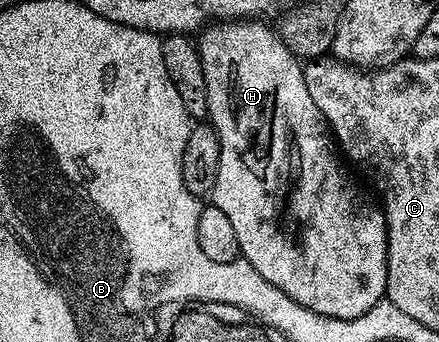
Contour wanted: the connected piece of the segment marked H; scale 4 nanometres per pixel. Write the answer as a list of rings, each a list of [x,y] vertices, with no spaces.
[[[244,18],[241,20],[220,20],[211,22],[206,25],[198,33],[197,43],[199,46],[199,57],[201,58],[201,70],[205,70],[205,90],[209,90],[209,110],[207,115],[209,123],[215,129],[217,138],[221,142],[221,162],[217,162],[217,182],[212,186],[209,193],[210,203],[217,206],[217,210],[223,211],[229,218],[229,223],[233,225],[233,230],[237,234],[237,246],[242,259],[249,262],[249,266],[253,266],[253,270],[257,270],[257,274],[261,274],[261,278],[265,278],[265,282],[273,282],[273,286],[277,286],[277,290],[285,290],[285,294],[289,294],[289,298],[293,298],[293,302],[297,302],[301,306],[305,306],[309,310],[313,310],[317,314],[325,314],[329,318],[341,318],[342,320],[352,320],[361,314],[365,314],[369,310],[373,310],[373,306],[377,306],[379,300],[384,299],[387,294],[387,219],[383,213],[382,207],[374,199],[366,200],[361,193],[355,189],[355,184],[351,181],[349,173],[343,169],[344,161],[341,159],[340,149],[337,147],[337,141],[332,133],[331,127],[327,125],[327,119],[321,114],[321,110],[317,110],[317,102],[313,102],[313,98],[309,94],[309,86],[305,86],[305,74],[303,73],[304,65],[301,63],[300,57],[289,50],[289,46],[285,46],[282,36],[274,27],[270,28],[270,23],[262,22],[257,18]]]

